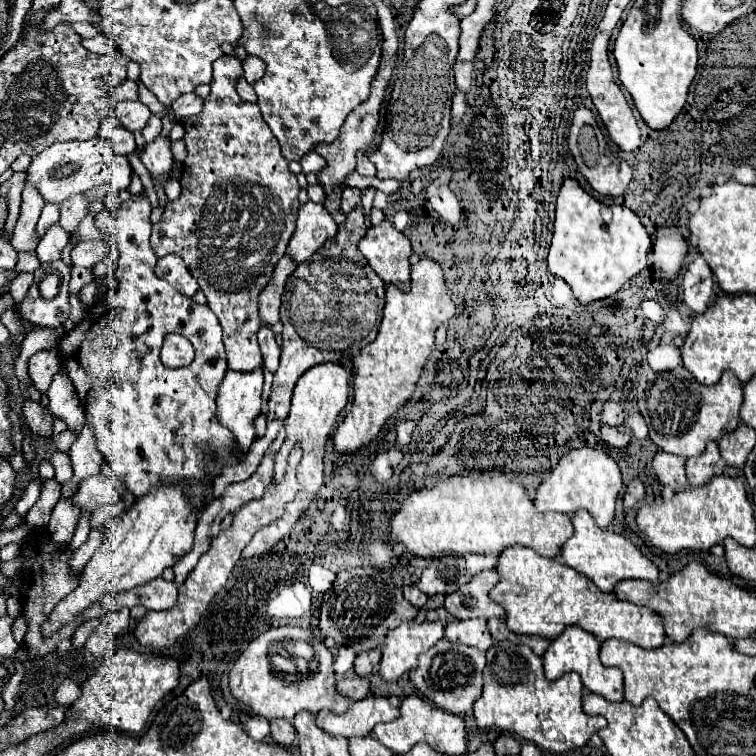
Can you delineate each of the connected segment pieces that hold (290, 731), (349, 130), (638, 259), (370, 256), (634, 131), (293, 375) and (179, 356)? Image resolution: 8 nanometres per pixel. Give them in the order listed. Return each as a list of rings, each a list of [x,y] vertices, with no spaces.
[[[274,720],[272,722],[272,738],[274,742],[282,746],[290,746],[296,738],[296,728],[292,726],[290,720]]]
[[[392,58],[390,62],[382,60],[382,64],[380,64],[380,68],[378,68],[378,74],[376,74],[376,78],[374,78],[374,82],[372,82],[372,94],[370,94],[370,98],[368,98],[366,102],[362,102],[362,104],[346,118],[346,122],[344,122],[344,126],[342,126],[340,136],[336,138],[336,142],[332,142],[332,144],[328,144],[328,146],[318,146],[318,148],[316,148],[316,152],[318,152],[320,156],[324,156],[326,162],[328,162],[328,166],[318,174],[320,186],[324,188],[326,194],[330,194],[336,186],[344,186],[344,178],[346,178],[350,172],[354,172],[354,166],[356,166],[354,156],[356,156],[356,152],[360,152],[360,150],[366,152],[368,146],[372,144],[374,132],[376,132],[376,126],[378,126],[378,110],[380,110],[380,104],[382,104],[382,100],[384,100],[386,82],[388,82],[388,78],[392,76],[394,62],[396,62],[396,58]]]
[[[566,180],[556,202],[554,238],[548,268],[562,278],[580,304],[592,304],[614,296],[630,278],[646,268],[650,236],[640,218],[624,206],[604,206],[586,194],[576,180]]]
[[[388,220],[368,228],[366,236],[358,242],[358,250],[386,284],[408,290],[412,246],[410,240]]]
[[[604,22],[604,26],[600,26],[600,34],[594,38],[594,44],[592,44],[592,60],[590,60],[590,70],[588,70],[588,76],[586,76],[586,84],[588,84],[588,92],[590,92],[590,98],[600,114],[600,120],[602,124],[606,126],[612,142],[624,150],[624,152],[634,152],[638,146],[640,146],[640,128],[634,120],[634,114],[620,90],[620,86],[614,82],[612,78],[612,66],[610,66],[610,60],[608,60],[608,42],[606,42],[606,36],[610,34],[612,36],[612,30],[616,28],[618,22]]]
[[[282,302],[280,308],[280,320],[284,324],[282,330],[282,356],[280,356],[280,368],[274,372],[274,384],[272,384],[272,396],[268,400],[268,420],[286,420],[290,412],[290,400],[292,400],[292,390],[298,382],[298,378],[312,366],[324,364],[324,362],[338,362],[342,358],[348,358],[348,354],[332,354],[332,350],[316,350],[316,346],[308,346],[296,330],[292,330],[292,306],[288,302]]]
[[[168,334],[161,349],[160,359],[168,368],[182,368],[194,360],[194,348],[182,334]]]

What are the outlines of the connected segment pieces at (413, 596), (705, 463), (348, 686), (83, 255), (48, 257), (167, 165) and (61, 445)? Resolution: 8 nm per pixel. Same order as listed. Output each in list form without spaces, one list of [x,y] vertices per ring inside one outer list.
[[[406,586],[404,588],[404,598],[410,602],[410,604],[416,604],[418,608],[422,608],[428,600],[428,596],[424,592],[420,592],[416,586]]]
[[[708,442],[708,452],[704,452],[700,458],[690,458],[686,462],[690,486],[704,486],[706,482],[710,482],[714,478],[714,466],[718,460],[720,460],[718,444]]]
[[[344,678],[338,682],[338,690],[340,694],[348,696],[350,700],[360,700],[370,696],[370,682],[368,678]]]
[[[86,240],[72,248],[72,262],[80,268],[92,268],[106,256],[108,248],[102,240]]]
[[[60,224],[50,226],[36,248],[36,256],[38,256],[40,264],[62,260],[62,250],[68,244],[68,238],[70,238],[70,234]]]
[[[158,136],[154,142],[146,144],[140,154],[140,160],[144,162],[144,166],[152,178],[158,178],[158,180],[168,178],[170,176],[168,172],[174,166],[174,158],[170,152],[170,138]]]
[[[66,430],[66,432],[58,434],[58,436],[52,436],[52,442],[54,442],[54,446],[56,446],[60,452],[68,452],[70,446],[74,444],[76,436],[78,436],[78,434],[76,434],[74,430]]]

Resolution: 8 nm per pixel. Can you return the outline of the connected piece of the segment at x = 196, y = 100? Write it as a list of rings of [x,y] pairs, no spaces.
[[[190,92],[190,94],[180,96],[176,102],[172,102],[172,112],[174,112],[174,116],[178,120],[182,120],[182,118],[188,118],[188,116],[200,114],[202,106],[204,106],[204,98],[200,98],[194,92]]]

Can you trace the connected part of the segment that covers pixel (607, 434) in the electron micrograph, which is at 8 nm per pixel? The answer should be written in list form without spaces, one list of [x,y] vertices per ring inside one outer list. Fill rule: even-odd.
[[[602,426],[602,440],[614,448],[626,448],[630,444],[630,434],[624,428]]]

